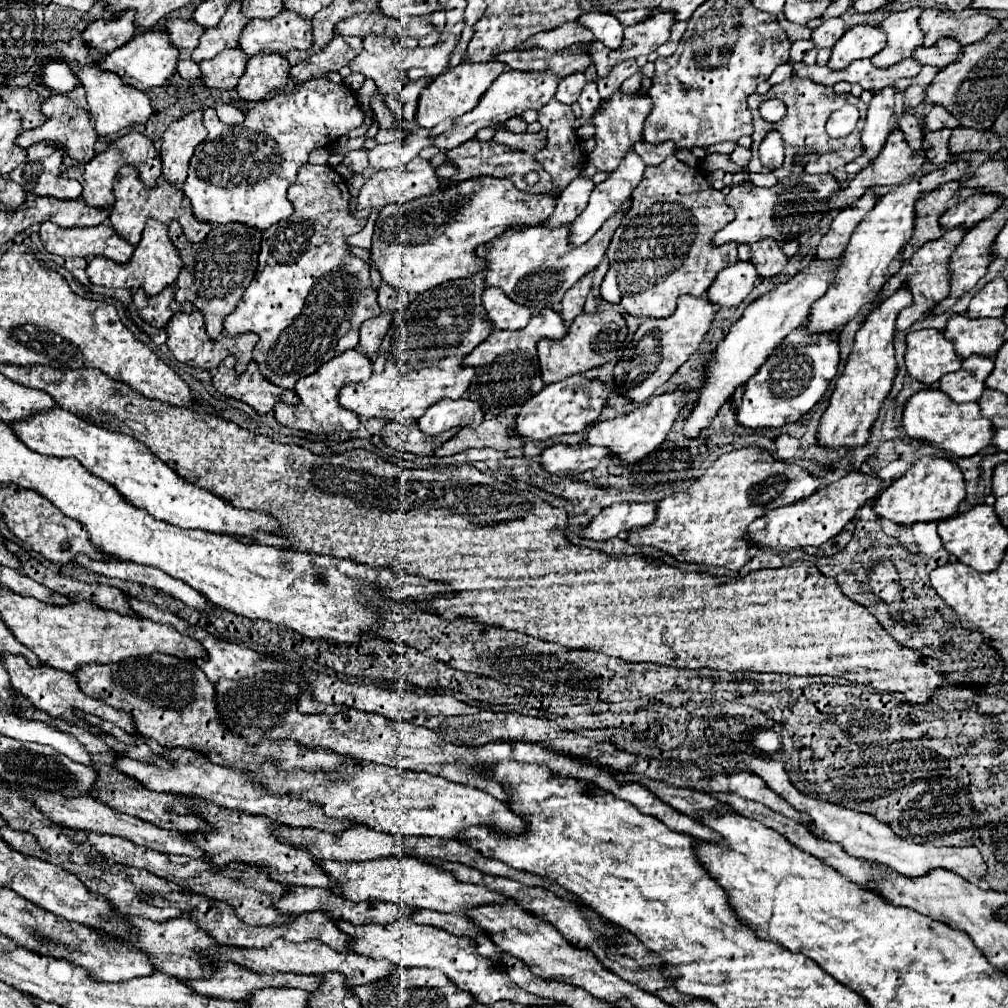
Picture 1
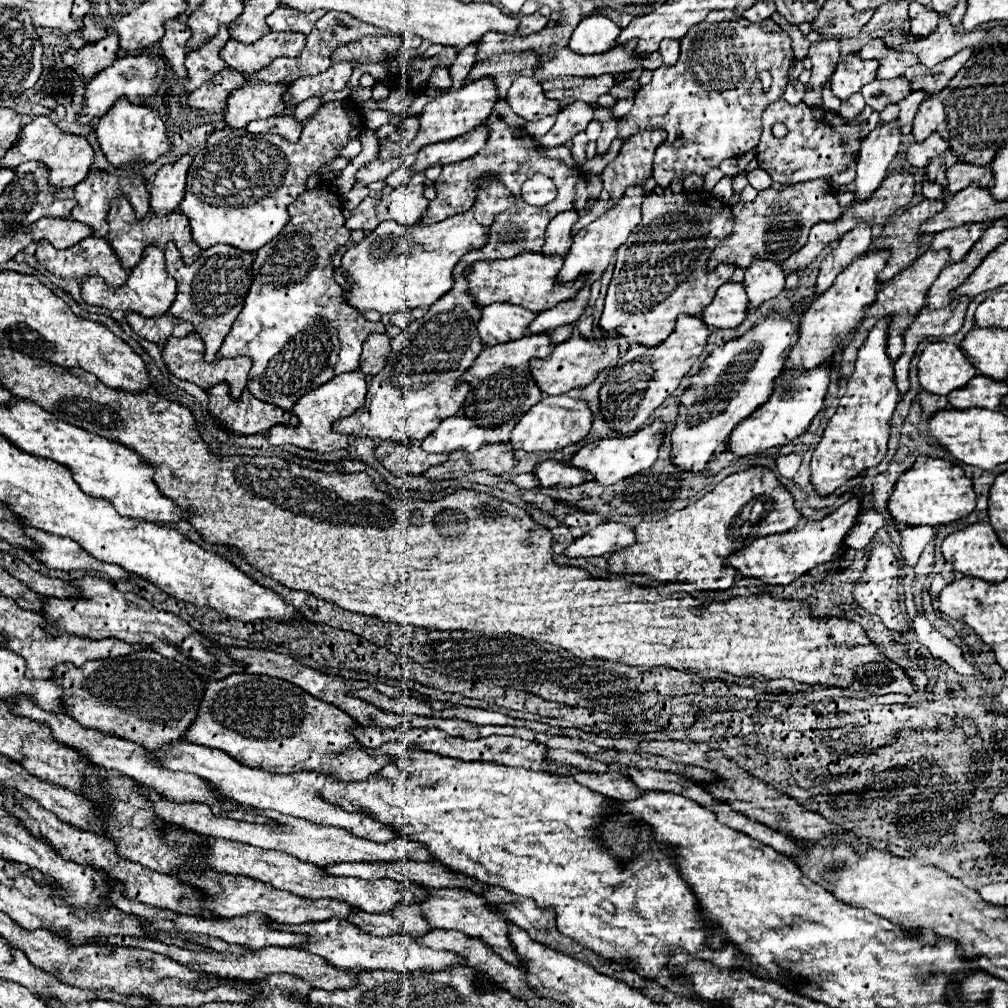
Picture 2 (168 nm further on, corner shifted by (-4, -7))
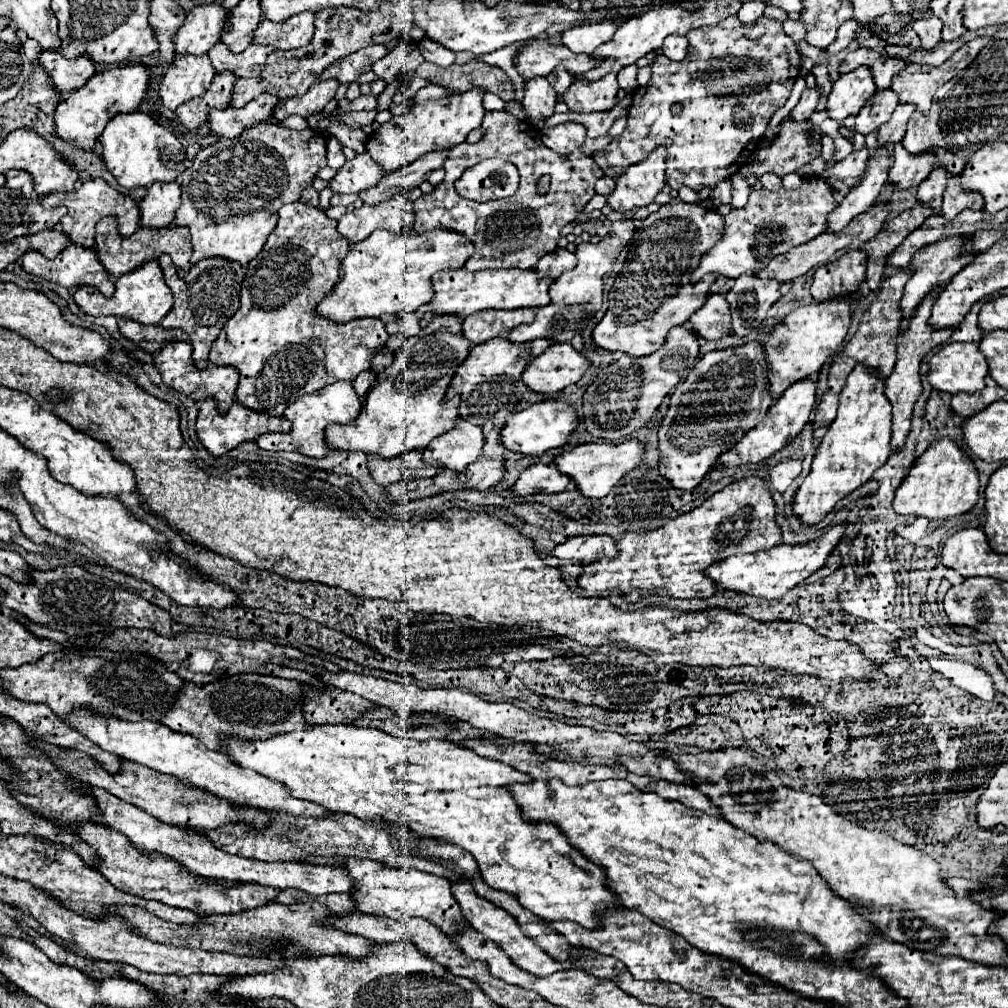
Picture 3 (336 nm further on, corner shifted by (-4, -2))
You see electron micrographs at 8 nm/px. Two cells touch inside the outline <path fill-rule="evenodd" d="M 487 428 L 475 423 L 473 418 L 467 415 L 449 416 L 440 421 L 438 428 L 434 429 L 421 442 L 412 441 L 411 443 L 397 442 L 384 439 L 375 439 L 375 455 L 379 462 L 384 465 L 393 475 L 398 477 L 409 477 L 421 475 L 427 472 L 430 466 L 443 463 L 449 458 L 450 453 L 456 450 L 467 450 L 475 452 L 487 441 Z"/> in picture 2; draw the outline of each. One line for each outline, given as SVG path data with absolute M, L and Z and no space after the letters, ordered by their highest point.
M461 414L440 421L438 428L420 443L423 451L428 453L452 453L460 449L471 453L486 443L486 437L487 428Z
M375 439L375 455L379 462L384 465L393 475L398 477L409 477L412 475L421 475L427 472L430 466L443 463L449 458L450 453L428 453L423 451L420 442L411 443L397 442L384 439Z

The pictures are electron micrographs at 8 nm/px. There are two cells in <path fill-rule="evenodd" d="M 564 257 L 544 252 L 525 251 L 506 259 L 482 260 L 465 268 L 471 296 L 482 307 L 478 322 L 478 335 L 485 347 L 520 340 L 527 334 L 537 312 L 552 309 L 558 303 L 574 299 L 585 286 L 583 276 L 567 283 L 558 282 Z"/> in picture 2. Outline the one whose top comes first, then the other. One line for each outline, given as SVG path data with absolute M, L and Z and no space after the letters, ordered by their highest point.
M525 251L506 259L482 260L465 268L471 296L481 307L495 302L509 302L532 312L552 309L558 303L574 299L585 286L583 276L567 283L558 282L557 276L563 267L564 257L544 252Z
M495 302L482 307L478 322L478 335L485 347L520 340L527 334L530 323L536 319L537 312L509 302Z

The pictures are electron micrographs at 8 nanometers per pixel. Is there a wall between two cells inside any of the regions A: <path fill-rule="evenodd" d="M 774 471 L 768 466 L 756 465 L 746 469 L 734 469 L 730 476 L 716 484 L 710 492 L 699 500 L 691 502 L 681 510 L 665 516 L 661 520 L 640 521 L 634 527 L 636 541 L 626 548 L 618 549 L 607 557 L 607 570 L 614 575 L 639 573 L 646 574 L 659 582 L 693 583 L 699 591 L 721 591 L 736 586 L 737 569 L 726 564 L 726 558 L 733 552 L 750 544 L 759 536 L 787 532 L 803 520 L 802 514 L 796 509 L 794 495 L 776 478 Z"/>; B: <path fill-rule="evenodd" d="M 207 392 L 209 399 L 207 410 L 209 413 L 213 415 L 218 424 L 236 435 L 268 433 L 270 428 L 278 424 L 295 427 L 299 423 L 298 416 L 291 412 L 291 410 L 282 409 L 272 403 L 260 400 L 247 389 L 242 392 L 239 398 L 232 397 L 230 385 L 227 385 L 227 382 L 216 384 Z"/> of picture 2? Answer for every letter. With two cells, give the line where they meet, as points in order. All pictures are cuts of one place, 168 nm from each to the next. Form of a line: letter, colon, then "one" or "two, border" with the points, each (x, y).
A: one
B: one

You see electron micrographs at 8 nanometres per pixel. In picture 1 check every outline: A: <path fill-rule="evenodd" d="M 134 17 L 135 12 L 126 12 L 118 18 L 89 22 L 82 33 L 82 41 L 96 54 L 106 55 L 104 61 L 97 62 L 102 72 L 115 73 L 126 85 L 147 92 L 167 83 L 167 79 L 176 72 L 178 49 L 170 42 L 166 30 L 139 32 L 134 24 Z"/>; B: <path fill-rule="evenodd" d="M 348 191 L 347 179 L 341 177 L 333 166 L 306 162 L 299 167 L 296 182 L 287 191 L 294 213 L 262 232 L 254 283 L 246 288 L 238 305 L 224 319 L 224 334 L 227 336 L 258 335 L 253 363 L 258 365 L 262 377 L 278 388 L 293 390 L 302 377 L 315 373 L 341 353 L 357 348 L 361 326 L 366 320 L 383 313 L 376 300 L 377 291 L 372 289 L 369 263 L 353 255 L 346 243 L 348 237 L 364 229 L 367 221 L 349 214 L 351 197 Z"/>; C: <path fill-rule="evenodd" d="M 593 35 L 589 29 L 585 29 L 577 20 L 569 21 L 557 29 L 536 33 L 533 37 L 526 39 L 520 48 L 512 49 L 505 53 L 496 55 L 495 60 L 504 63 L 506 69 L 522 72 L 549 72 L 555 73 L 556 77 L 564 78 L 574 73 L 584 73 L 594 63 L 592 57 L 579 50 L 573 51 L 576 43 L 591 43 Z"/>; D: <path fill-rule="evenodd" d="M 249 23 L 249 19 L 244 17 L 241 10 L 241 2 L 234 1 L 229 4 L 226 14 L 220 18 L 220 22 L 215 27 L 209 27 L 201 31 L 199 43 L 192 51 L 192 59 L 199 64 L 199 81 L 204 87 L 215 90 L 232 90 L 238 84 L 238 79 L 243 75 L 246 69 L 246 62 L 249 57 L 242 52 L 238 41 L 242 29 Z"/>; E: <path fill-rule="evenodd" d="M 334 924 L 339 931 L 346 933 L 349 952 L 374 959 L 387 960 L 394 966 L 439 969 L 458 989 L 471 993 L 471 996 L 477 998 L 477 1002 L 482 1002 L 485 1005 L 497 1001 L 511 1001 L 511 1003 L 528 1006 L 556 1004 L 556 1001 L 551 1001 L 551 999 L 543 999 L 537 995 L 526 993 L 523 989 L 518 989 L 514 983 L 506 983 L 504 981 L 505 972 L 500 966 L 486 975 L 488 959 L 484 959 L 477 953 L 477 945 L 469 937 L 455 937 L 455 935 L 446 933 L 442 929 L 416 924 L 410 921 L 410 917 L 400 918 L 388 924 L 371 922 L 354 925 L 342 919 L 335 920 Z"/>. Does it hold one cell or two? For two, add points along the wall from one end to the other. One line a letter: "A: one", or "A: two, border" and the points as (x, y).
A: two, border (137, 30), (124, 44), (104, 54)
B: one
C: two, border (519, 48), (533, 49), (536, 47), (543, 48), (549, 52), (569, 47), (571, 49)
D: two, border (239, 46), (225, 48), (215, 56), (198, 63)
E: one

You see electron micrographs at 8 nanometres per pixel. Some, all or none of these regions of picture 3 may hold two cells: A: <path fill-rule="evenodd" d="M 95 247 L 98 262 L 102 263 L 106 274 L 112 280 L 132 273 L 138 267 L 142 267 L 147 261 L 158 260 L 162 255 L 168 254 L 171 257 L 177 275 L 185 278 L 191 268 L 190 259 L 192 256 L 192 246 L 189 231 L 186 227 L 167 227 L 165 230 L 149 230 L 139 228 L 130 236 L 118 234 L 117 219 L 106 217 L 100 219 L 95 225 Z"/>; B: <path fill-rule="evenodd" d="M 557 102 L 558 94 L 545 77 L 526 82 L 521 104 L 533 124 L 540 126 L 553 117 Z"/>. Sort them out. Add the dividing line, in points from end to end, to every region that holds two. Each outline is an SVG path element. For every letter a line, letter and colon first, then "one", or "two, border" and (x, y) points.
A: one
B: one

